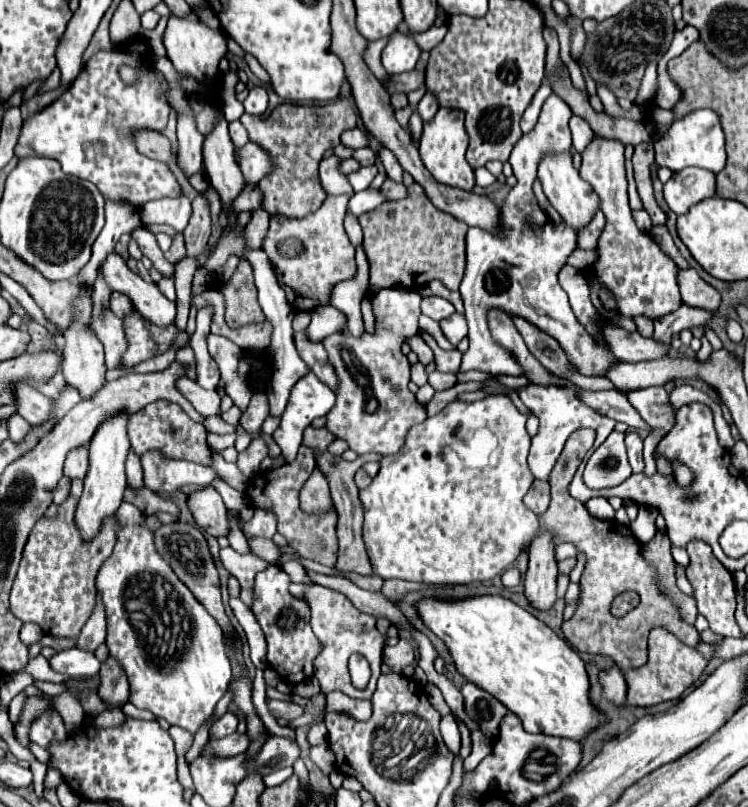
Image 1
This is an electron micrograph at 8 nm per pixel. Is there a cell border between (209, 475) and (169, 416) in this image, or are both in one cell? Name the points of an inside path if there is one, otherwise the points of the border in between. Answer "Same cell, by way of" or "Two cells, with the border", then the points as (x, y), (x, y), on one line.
Two cells, with the border (140, 457), (144, 452), (148, 452), (148, 450), (158, 450), (171, 460), (189, 460), (202, 466), (212, 467)

